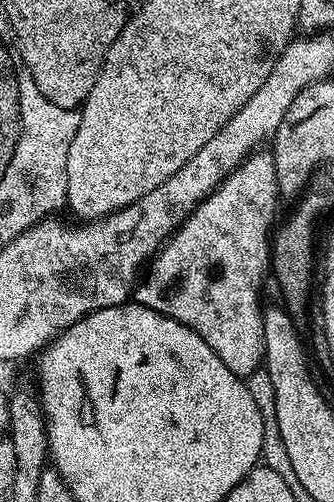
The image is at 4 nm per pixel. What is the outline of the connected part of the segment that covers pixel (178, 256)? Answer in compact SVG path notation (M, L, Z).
M273 151L251 152L209 196L205 196L192 209L190 217L175 228L170 239L158 249L134 289L133 299L137 303L200 334L200 338L212 346L216 358L220 358L220 362L224 362L232 374L243 378L250 378L257 368L259 371L263 367L266 354L262 325L264 304L258 299L262 296L262 283L266 276L268 280L272 268L272 225L275 223L274 211L278 208L278 200L280 193Z

